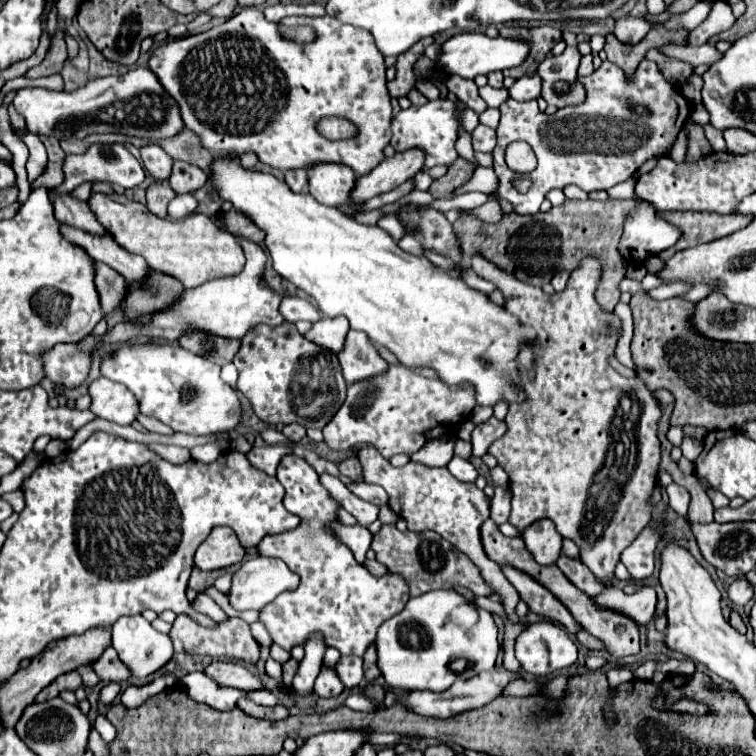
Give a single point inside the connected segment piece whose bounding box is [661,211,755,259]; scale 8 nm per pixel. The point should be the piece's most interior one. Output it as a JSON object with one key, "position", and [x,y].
{"position":[697,228]}

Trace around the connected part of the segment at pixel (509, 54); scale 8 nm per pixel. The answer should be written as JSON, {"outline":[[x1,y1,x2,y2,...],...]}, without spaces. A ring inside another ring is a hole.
{"outline":[[459,33,443,43,437,69,443,73,461,75,465,79,473,79,475,75,491,73,491,71,503,71,521,65,527,59,529,45,523,39,505,39,505,37,487,37,485,33]]}

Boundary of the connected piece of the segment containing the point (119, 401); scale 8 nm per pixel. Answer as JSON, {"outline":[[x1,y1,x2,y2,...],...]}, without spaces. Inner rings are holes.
{"outline":[[99,377,89,385,89,397,89,411,93,411,99,419,131,425,139,415,139,405,135,403,133,393,115,381,107,381,105,377]]}

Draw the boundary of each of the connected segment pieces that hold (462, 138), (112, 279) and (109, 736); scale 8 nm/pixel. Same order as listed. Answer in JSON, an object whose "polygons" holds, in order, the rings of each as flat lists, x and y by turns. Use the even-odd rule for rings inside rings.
{"polygons":[[[459,129,459,139,457,139,457,153,463,157,463,159,469,159,469,161,475,161,473,157,473,147,471,147,471,137]],[[99,261,95,263,95,287,99,293,103,313,115,311,127,293,127,281,123,281,123,277,119,277,115,269]],[[102,714,98,715,94,724,94,728,98,731,102,739,107,743,113,741,116,737,117,731,115,727]]]}

